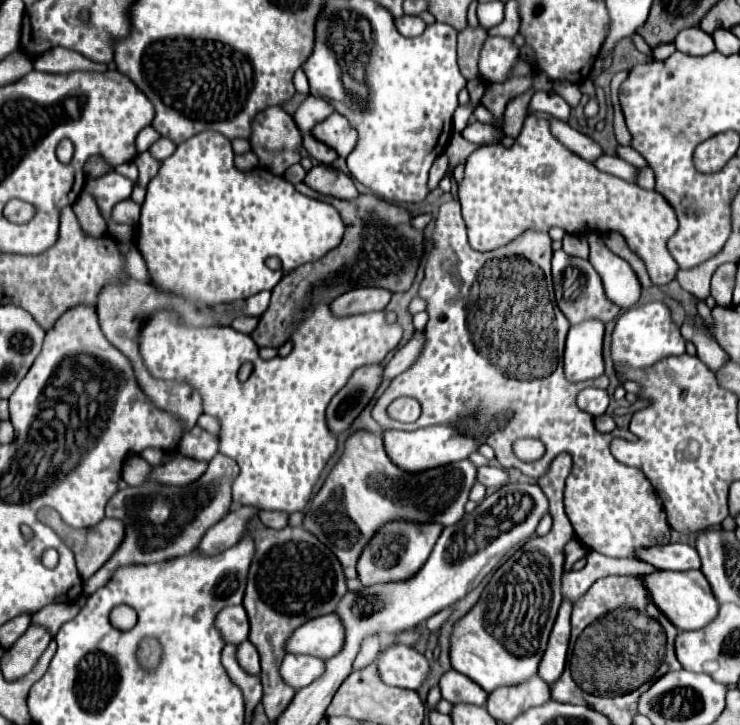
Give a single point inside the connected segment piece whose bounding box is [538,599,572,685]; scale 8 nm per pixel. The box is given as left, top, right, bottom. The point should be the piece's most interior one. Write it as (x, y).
(554, 660)

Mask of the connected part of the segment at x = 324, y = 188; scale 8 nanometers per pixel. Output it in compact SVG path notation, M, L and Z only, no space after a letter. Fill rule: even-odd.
M314 165L308 173L304 183L308 187L312 187L314 191L322 193L322 195L332 195L336 199L352 199L358 197L358 191L354 187L354 181L342 173L336 171L328 165Z

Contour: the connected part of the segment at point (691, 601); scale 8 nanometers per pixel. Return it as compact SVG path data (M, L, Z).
M654 571L650 575L642 575L642 585L646 587L652 603L678 631L702 629L718 613L718 601L714 599L714 593L702 571Z

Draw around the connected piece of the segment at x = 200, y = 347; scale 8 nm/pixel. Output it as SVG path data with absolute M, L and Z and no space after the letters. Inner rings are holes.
M320 305L314 309L306 323L302 323L294 335L294 349L288 357L276 357L264 361L258 355L258 347L254 345L250 335L242 335L232 327L208 327L194 329L184 327L178 319L168 311L158 311L140 333L140 353L148 363L148 371L158 379L174 379L192 383L202 399L204 413L220 419L222 429L220 437L220 453L232 457L240 465L240 475L232 483L232 499L236 505L258 505L260 509L274 509L284 513L302 511L310 501L312 487L318 481L322 469L328 459L336 451L336 439L326 429L326 407L330 399L348 383L354 369L364 365L382 363L388 351L398 347L402 341L402 327L398 323L388 325L384 311L350 315L350 317L334 317L328 305ZM242 363L254 363L254 373L246 383L240 383L236 373Z

